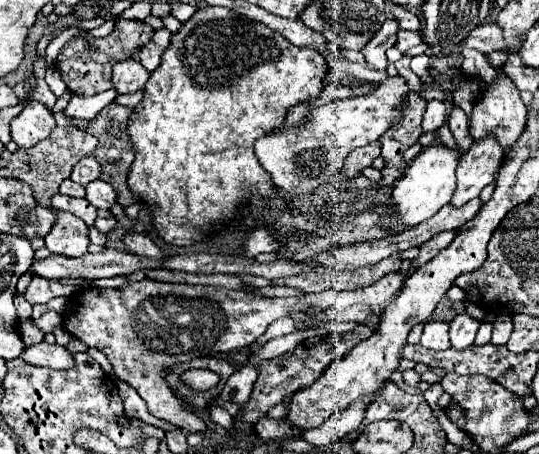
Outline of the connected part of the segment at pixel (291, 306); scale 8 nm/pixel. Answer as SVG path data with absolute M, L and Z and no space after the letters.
M443 232L431 238L431 242L425 242L421 246L419 258L411 262L405 274L391 272L375 284L351 292L327 290L319 294L303 294L297 298L261 298L251 292L237 292L213 286L167 284L149 278L143 278L119 290L87 286L69 296L63 312L63 328L89 348L99 348L109 358L115 374L123 382L131 384L147 402L147 408L153 416L167 420L187 432L207 432L205 422L193 412L181 408L179 400L167 388L165 376L175 364L249 346L267 330L271 322L285 318L295 310L305 312L309 308L345 308L357 302L369 306L375 312L383 312L383 308L401 290L405 278L429 260L433 260L443 248L447 248L455 234L457 232Z

